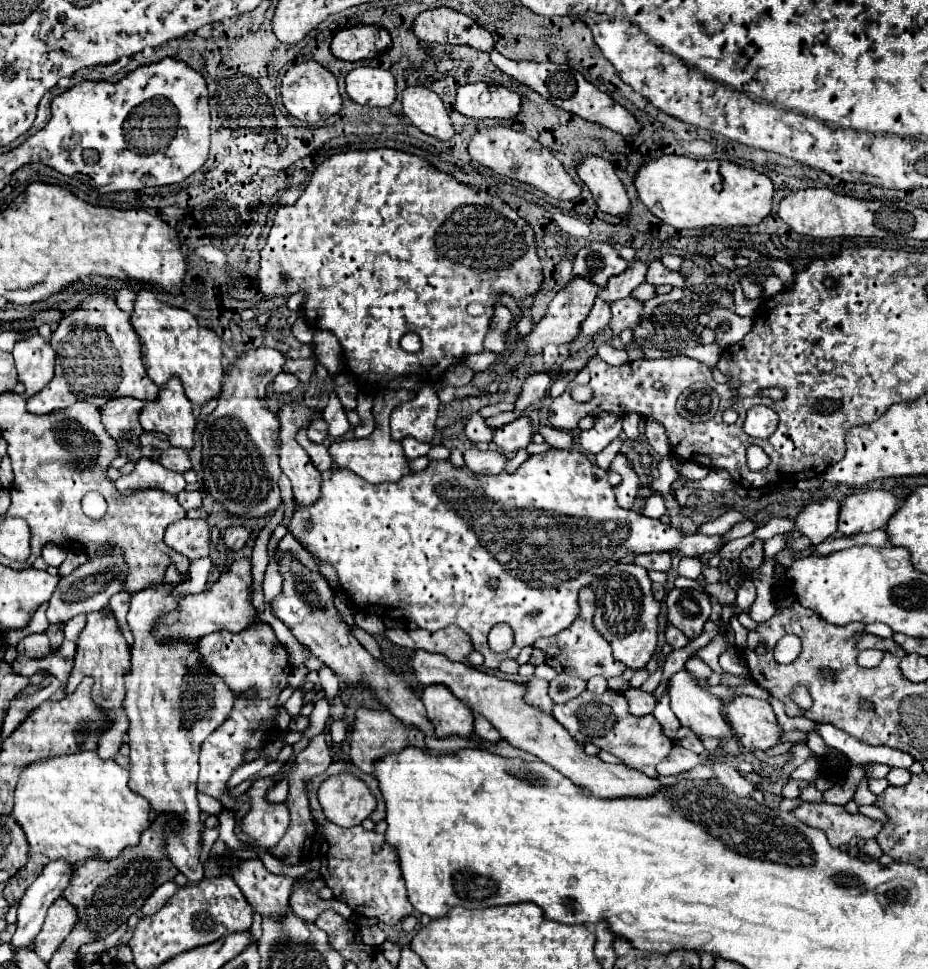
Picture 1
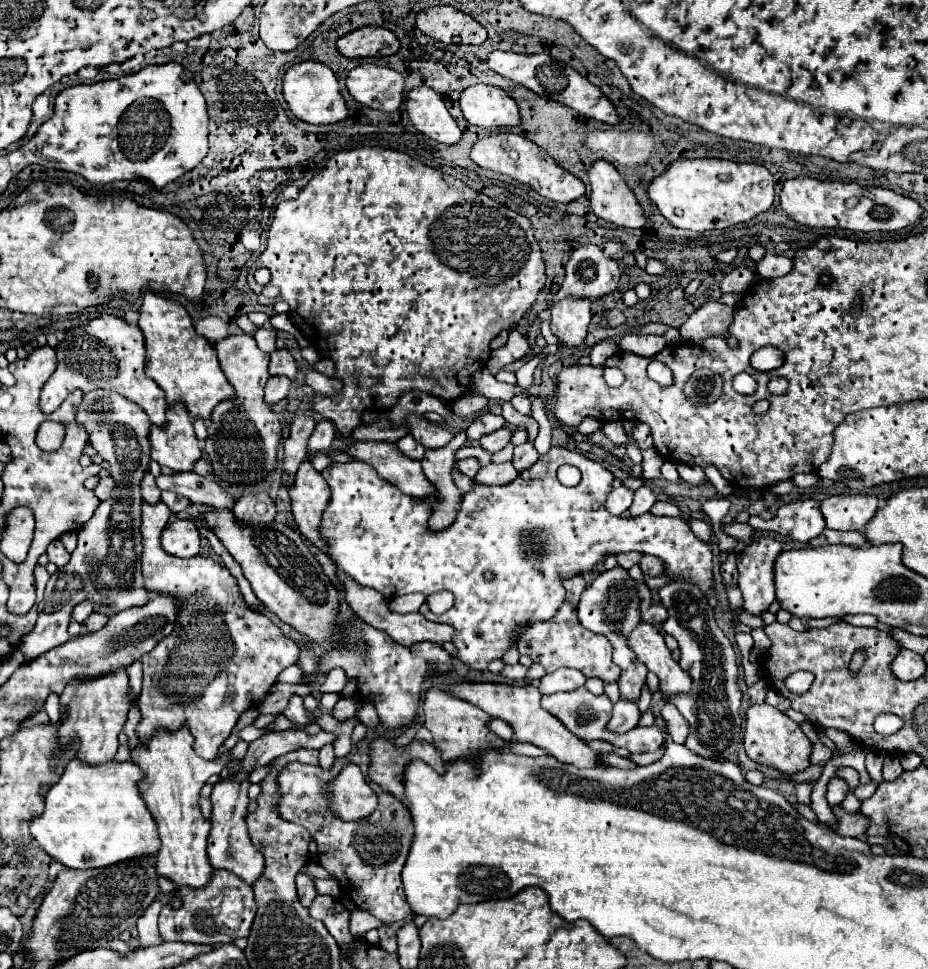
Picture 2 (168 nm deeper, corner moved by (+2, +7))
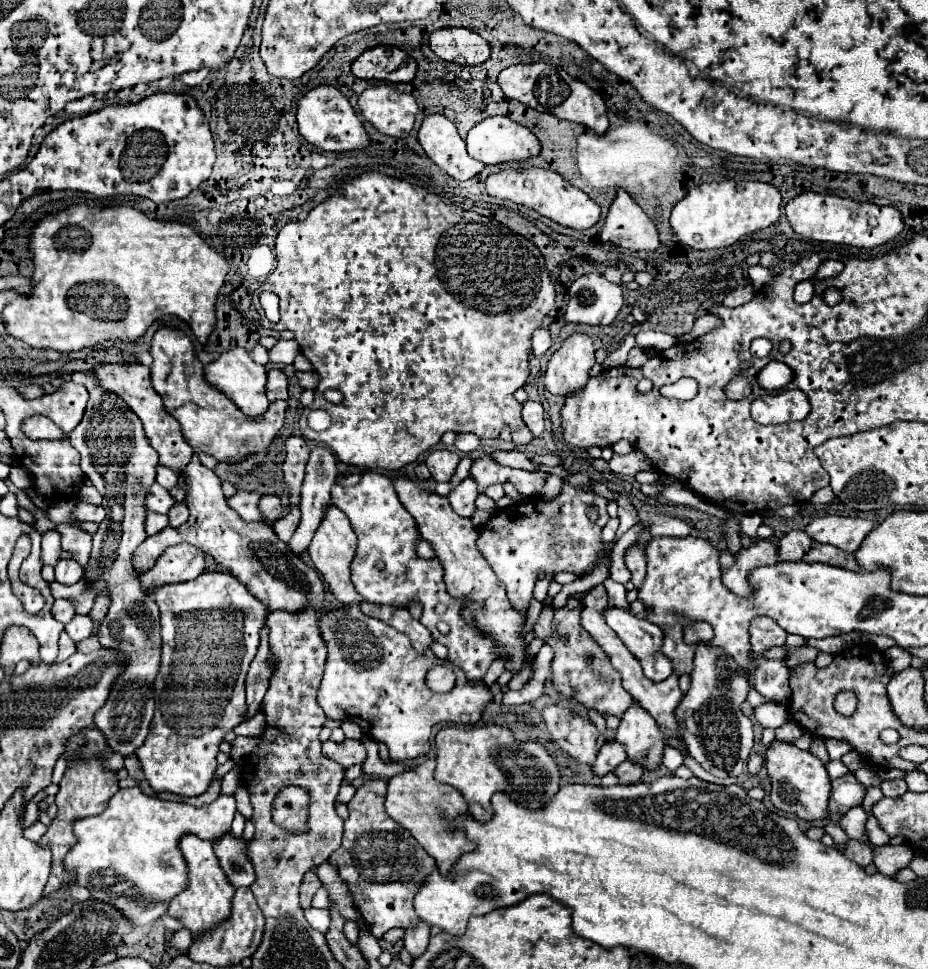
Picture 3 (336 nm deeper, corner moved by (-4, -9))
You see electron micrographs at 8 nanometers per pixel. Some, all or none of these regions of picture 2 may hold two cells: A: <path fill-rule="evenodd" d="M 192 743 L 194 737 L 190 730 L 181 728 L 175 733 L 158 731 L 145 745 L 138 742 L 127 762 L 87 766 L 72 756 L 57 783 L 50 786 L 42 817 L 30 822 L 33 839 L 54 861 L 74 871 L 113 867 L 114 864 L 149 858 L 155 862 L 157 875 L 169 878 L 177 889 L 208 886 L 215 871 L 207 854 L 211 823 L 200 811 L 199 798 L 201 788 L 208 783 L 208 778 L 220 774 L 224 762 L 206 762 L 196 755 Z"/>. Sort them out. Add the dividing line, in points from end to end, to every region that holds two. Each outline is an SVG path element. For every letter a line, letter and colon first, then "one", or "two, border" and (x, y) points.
A: two, border (130, 760), (145, 774), (138, 789), (157, 827), (160, 846), (155, 862)

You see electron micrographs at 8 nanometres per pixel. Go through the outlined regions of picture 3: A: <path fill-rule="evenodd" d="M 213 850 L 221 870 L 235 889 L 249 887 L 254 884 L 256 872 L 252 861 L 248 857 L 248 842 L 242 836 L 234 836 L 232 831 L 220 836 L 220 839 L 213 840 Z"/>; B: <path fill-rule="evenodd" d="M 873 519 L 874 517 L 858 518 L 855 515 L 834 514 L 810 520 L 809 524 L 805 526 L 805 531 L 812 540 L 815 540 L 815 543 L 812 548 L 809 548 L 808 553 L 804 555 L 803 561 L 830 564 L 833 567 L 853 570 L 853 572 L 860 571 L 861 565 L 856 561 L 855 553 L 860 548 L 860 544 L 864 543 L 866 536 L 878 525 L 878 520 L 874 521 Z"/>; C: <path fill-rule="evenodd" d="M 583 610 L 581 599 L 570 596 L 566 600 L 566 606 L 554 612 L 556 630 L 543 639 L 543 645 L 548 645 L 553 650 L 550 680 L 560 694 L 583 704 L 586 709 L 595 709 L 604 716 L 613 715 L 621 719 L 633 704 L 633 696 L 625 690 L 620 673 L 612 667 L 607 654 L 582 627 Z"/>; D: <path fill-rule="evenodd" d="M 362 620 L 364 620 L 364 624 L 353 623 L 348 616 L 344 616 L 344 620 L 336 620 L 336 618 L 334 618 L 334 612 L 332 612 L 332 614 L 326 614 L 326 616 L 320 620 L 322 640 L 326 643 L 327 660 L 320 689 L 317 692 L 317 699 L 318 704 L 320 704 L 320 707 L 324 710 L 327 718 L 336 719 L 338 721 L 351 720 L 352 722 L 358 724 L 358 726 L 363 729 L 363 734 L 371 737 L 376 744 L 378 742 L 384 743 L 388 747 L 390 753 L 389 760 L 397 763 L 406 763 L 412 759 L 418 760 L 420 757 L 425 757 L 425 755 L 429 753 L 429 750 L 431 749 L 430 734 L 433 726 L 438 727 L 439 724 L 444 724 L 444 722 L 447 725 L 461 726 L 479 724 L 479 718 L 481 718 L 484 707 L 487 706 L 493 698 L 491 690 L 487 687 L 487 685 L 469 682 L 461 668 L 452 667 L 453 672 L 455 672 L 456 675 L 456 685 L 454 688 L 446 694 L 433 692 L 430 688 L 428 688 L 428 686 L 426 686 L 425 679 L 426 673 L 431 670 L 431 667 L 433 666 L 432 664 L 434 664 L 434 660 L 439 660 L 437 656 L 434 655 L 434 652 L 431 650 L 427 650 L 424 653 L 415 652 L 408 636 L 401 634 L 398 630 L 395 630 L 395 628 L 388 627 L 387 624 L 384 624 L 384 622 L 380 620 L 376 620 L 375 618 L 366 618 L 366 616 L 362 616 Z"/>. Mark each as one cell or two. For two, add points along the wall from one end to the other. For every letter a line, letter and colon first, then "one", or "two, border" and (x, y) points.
A: one
B: two, border (815, 543), (830, 543), (841, 550), (854, 553)
C: one
D: one

